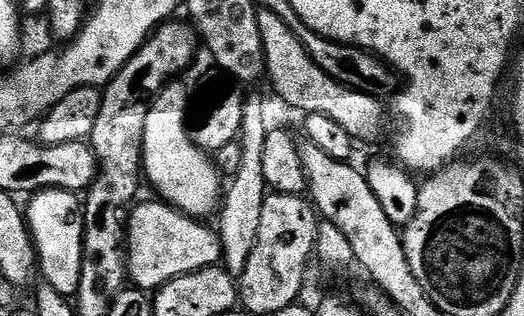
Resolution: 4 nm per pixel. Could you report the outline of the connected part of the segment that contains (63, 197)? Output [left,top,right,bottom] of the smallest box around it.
[27,189,85,297]

